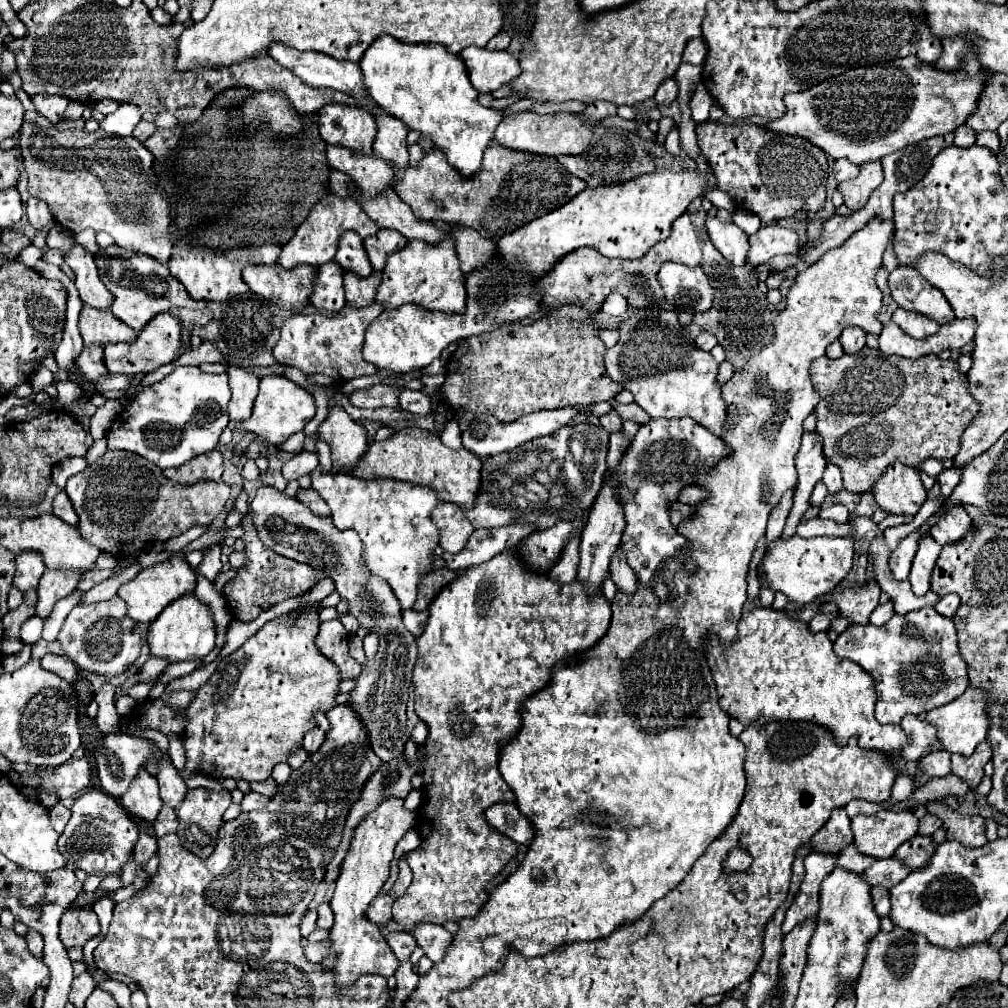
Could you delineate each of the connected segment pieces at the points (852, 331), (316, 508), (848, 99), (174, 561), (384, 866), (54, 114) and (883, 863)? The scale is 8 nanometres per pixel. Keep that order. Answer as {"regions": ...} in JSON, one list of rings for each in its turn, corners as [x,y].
{"regions":[[[[847,327],[839,337],[845,353],[855,353],[865,345],[865,331],[859,327]]],[[[299,489],[295,495],[303,505],[307,505],[313,513],[321,513],[321,515],[329,515],[329,507],[325,505],[325,501],[321,501],[319,493],[315,489]]],[[[909,55],[905,59],[895,59],[889,63],[877,63],[869,67],[857,67],[845,71],[837,77],[823,81],[821,85],[813,85],[811,89],[799,93],[785,93],[785,113],[783,117],[765,125],[767,131],[779,135],[795,135],[807,139],[815,147],[819,147],[825,155],[833,159],[849,159],[855,165],[863,165],[867,161],[881,159],[893,151],[899,151],[907,145],[919,143],[923,139],[949,133],[965,123],[965,119],[975,111],[977,99],[981,95],[985,83],[985,73],[977,77],[953,75],[935,71],[933,65],[925,65],[917,57]]],[[[171,557],[167,561],[141,569],[135,579],[131,579],[119,587],[117,595],[127,603],[127,615],[131,619],[135,619],[139,623],[151,623],[171,601],[175,601],[181,595],[193,593],[193,589],[195,589],[195,571],[189,567],[189,563],[185,559]]],[[[387,797],[355,827],[355,835],[341,863],[335,895],[331,899],[331,909],[335,913],[335,923],[329,933],[329,939],[333,941],[333,955],[321,961],[323,967],[333,967],[337,973],[337,985],[351,985],[351,981],[363,973],[381,973],[383,977],[389,977],[397,969],[397,959],[389,945],[385,945],[385,937],[379,927],[369,921],[367,909],[389,879],[395,845],[411,827],[415,827],[415,823],[415,813],[405,809],[403,799]]],[[[33,95],[31,99],[35,103],[35,109],[53,123],[59,123],[63,119],[63,113],[69,105],[69,99],[61,95]]],[[[887,857],[887,859],[879,859],[875,861],[875,865],[871,865],[867,871],[863,871],[865,879],[869,881],[869,885],[881,885],[885,889],[891,889],[893,885],[897,885],[899,881],[903,881],[907,875],[911,873],[911,869],[895,859],[895,857]]]]}

